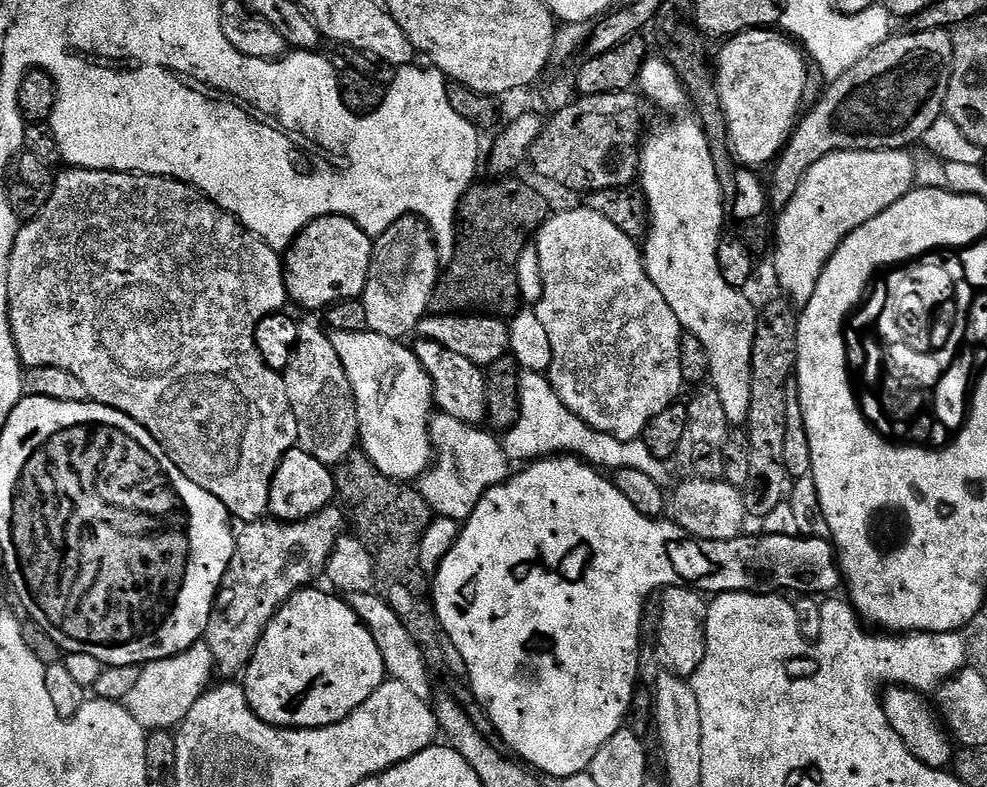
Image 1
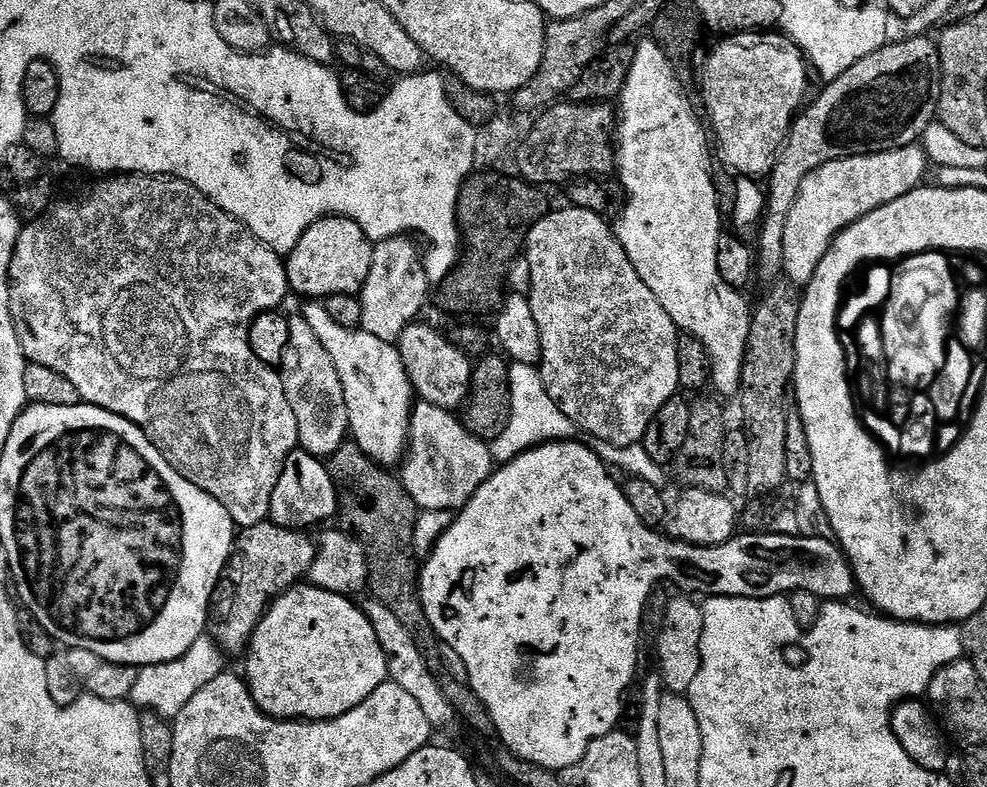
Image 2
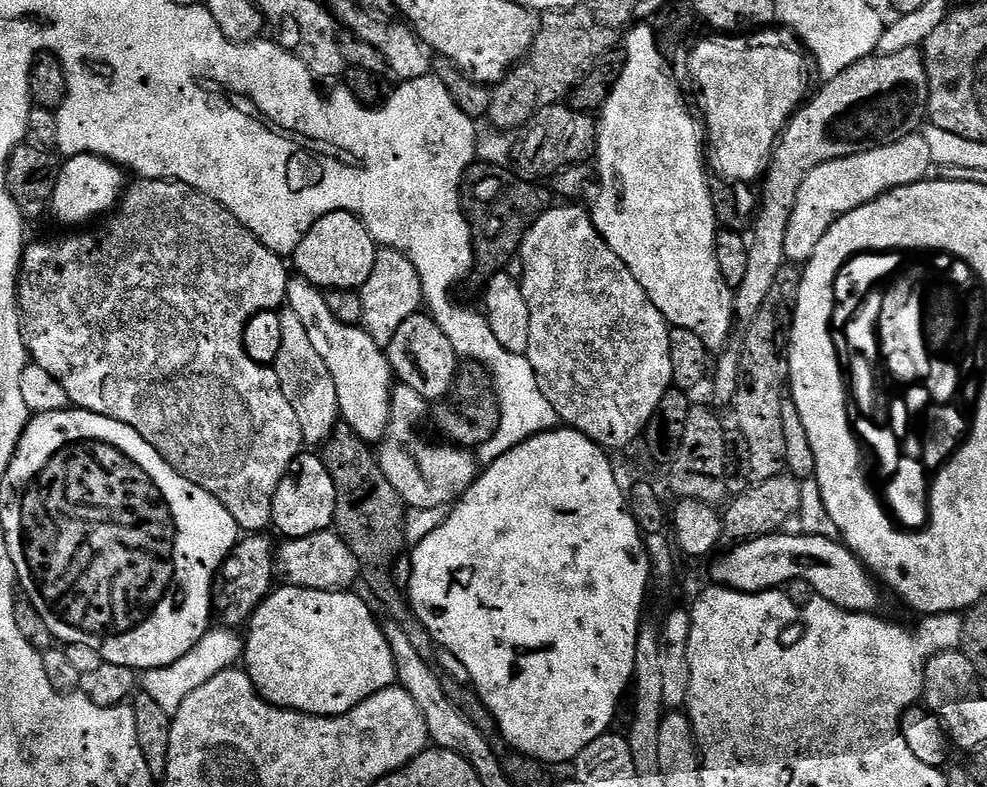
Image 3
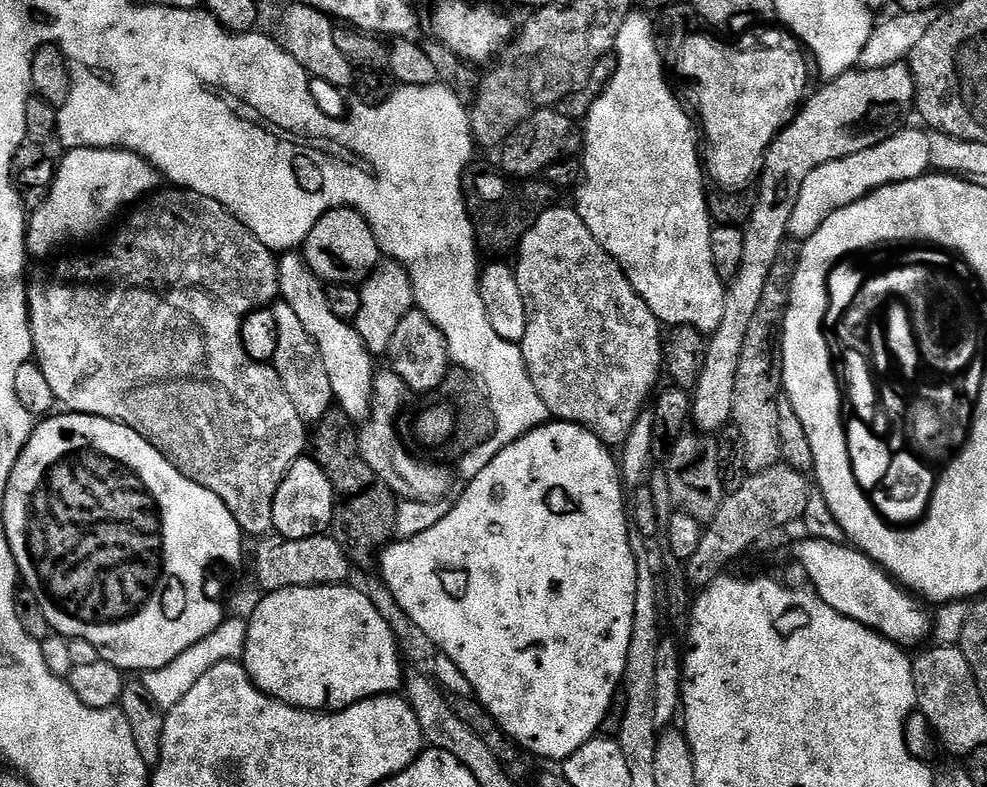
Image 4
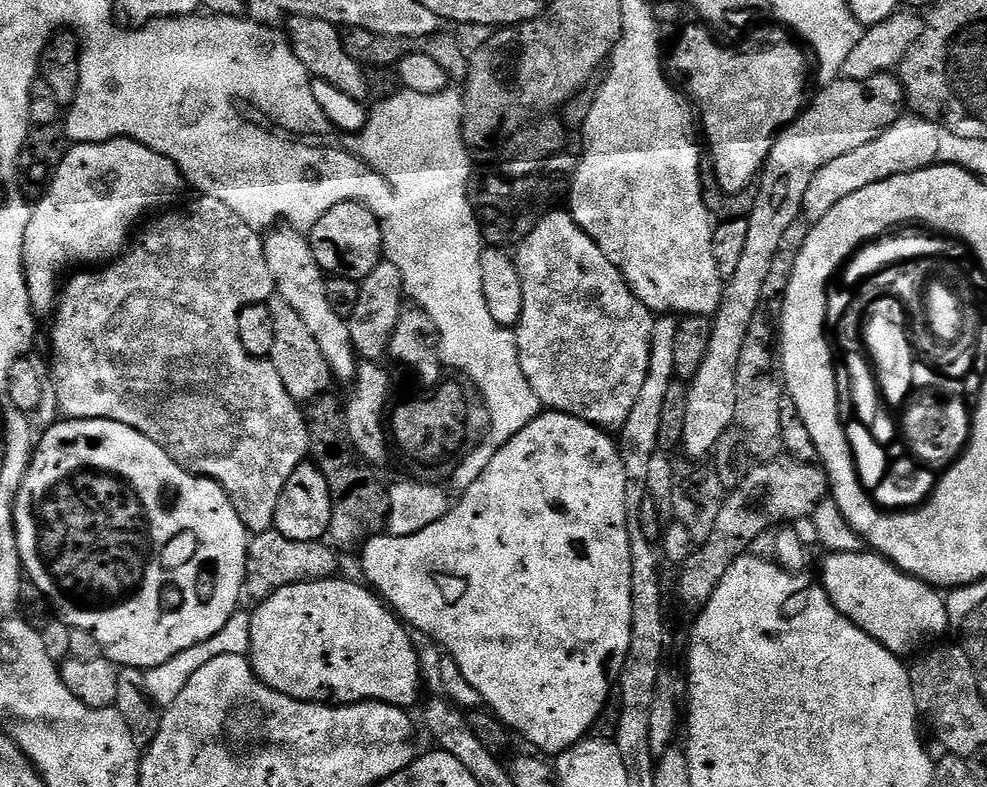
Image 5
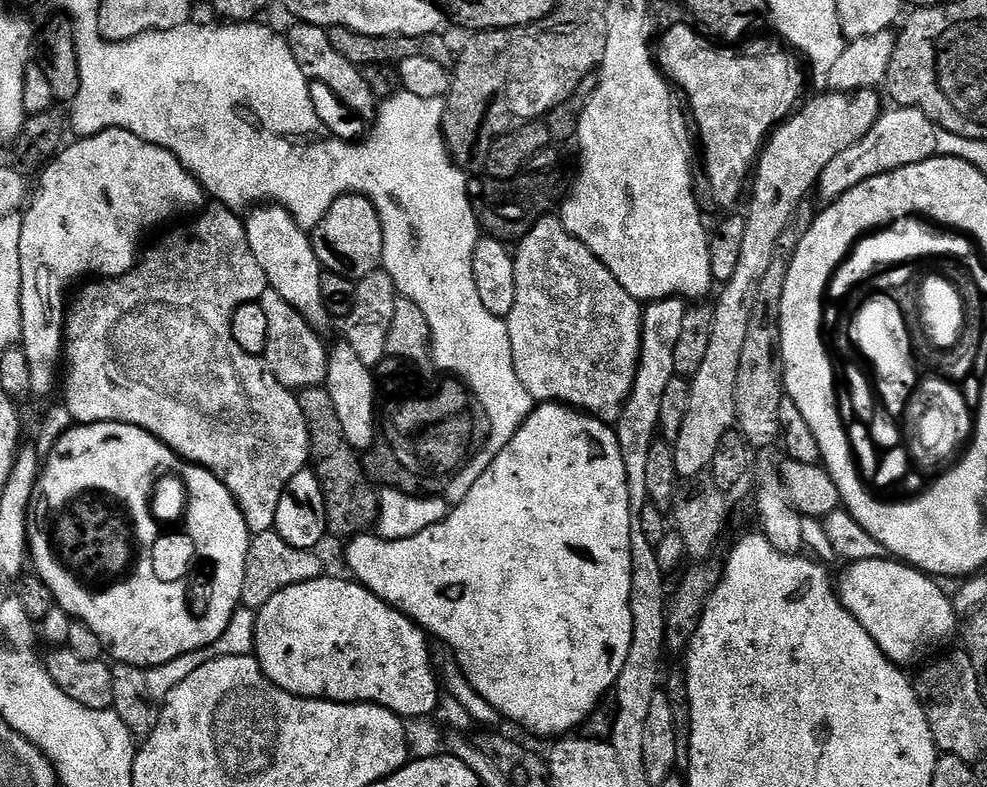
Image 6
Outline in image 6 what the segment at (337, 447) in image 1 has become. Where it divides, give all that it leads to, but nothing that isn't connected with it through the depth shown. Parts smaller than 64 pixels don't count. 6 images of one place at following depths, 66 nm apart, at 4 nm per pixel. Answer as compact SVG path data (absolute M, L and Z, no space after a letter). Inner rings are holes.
M269 290L258 302L266 313L266 322L270 329L266 334L266 350L262 359L274 374L274 378L278 378L278 382L293 390L321 387L328 378L329 353L326 344L324 348L320 341L321 333L311 328L306 318L302 318L302 314L298 314L298 310L294 310L294 306L290 306L290 302L282 298L282 294Z

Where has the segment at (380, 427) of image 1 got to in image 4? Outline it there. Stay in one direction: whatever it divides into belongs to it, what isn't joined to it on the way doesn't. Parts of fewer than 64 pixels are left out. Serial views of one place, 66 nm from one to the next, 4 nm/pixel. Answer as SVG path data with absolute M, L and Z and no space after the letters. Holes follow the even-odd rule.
M291 250L283 253L278 260L280 266L280 296L283 303L294 309L294 314L306 326L306 334L314 338L318 350L322 354L322 362L326 362L326 374L330 374L330 390L332 399L354 422L367 420L372 411L372 384L378 371L374 359L355 327L349 321L338 318L334 310L330 310L328 290L325 281L320 280L310 270L299 251Z

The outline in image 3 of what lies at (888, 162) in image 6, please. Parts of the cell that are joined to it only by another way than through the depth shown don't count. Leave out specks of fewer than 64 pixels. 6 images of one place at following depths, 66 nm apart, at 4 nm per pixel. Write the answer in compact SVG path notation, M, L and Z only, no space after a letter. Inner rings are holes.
M913 134L893 144L884 144L881 148L869 148L866 152L856 152L846 158L838 158L830 162L822 162L822 166L814 166L810 174L800 183L796 201L790 214L790 226L786 226L786 257L792 262L807 262L814 254L818 242L830 230L832 223L839 216L850 214L850 210L858 210L858 206L877 200L883 192L892 192L895 188L916 184L925 179L934 165L930 158L930 146L926 146L923 134Z

